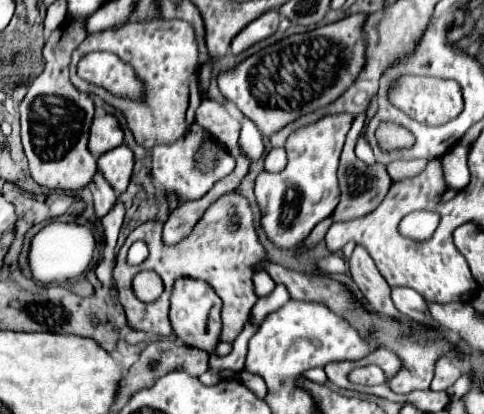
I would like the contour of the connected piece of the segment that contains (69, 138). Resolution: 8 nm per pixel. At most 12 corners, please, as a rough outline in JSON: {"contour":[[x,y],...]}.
{"contour":[[83,20],[45,40],[45,68],[23,98],[31,178],[89,186],[93,102],[69,80]]}

